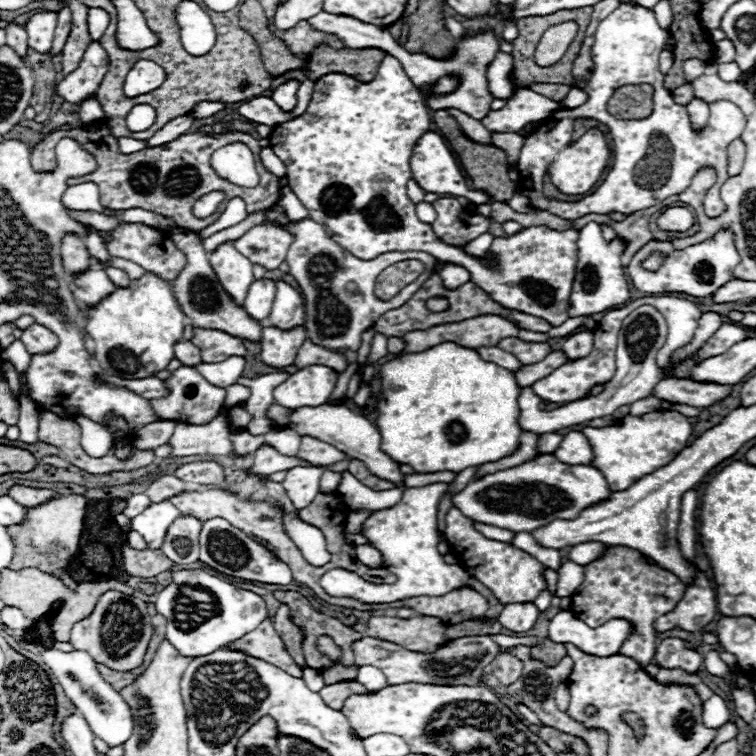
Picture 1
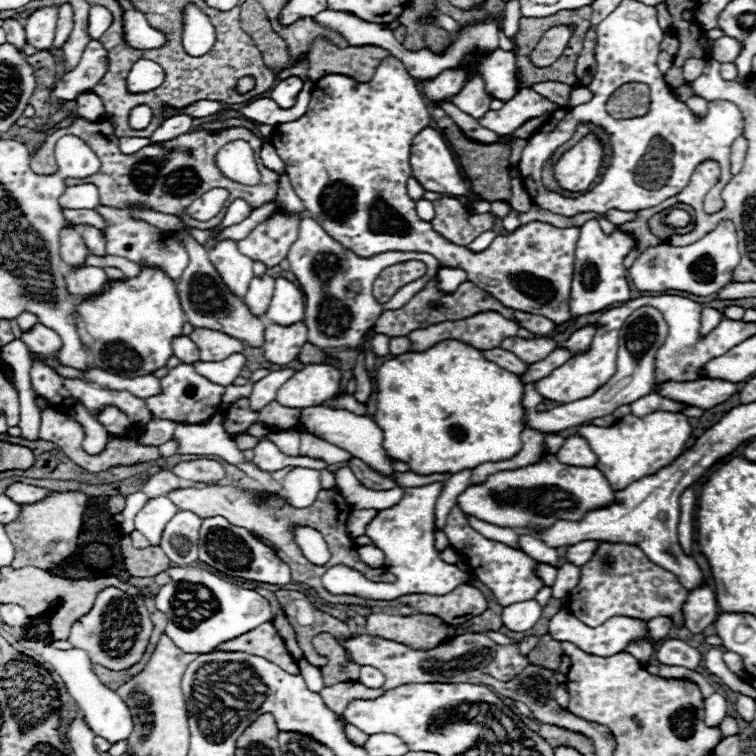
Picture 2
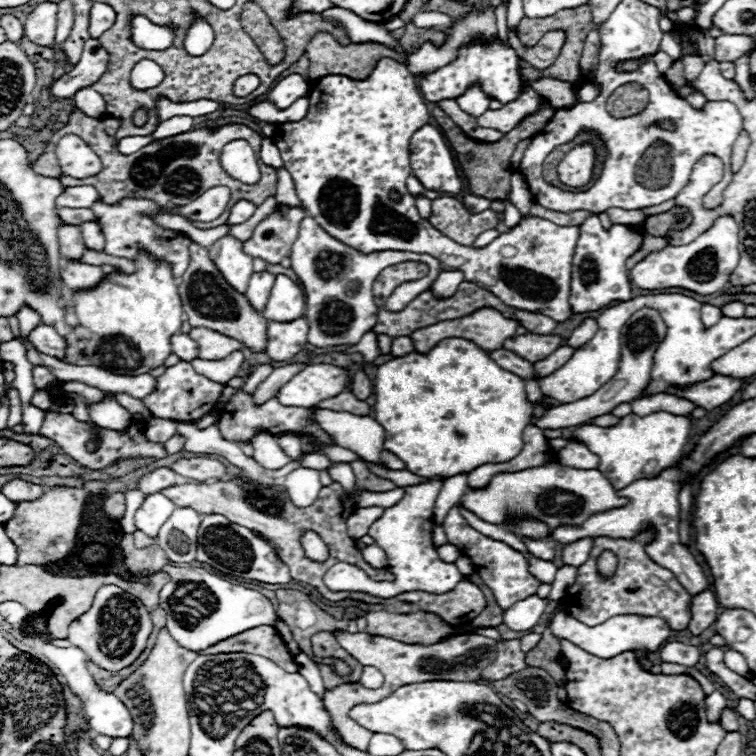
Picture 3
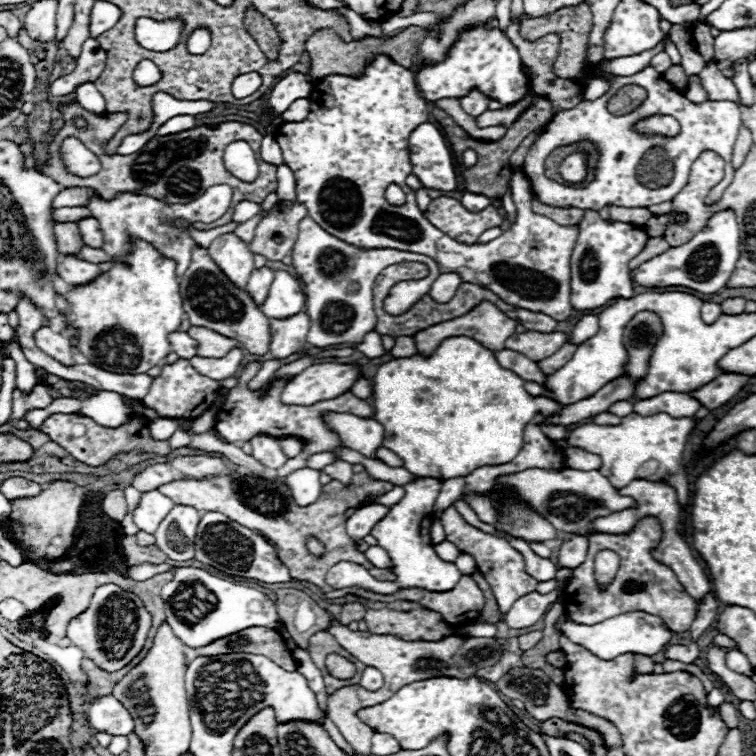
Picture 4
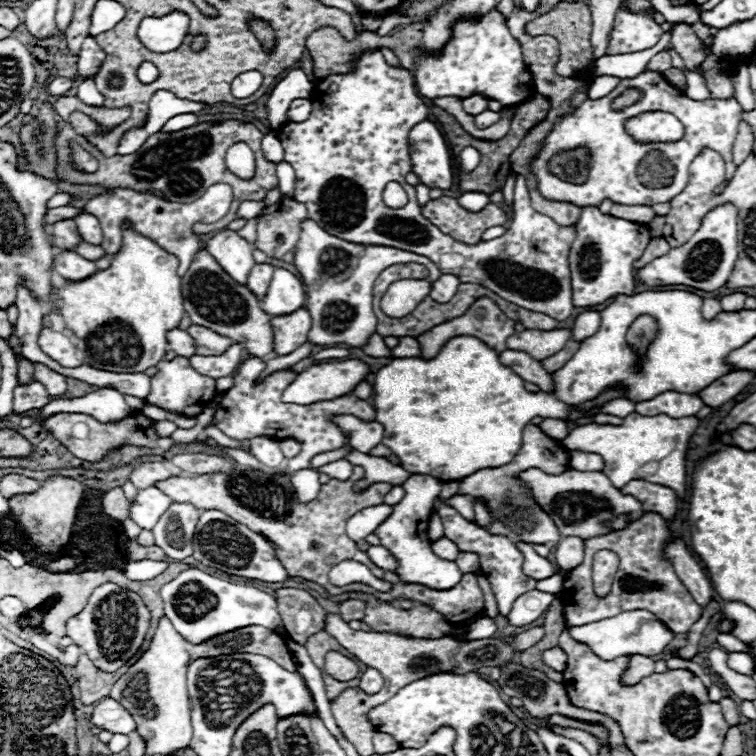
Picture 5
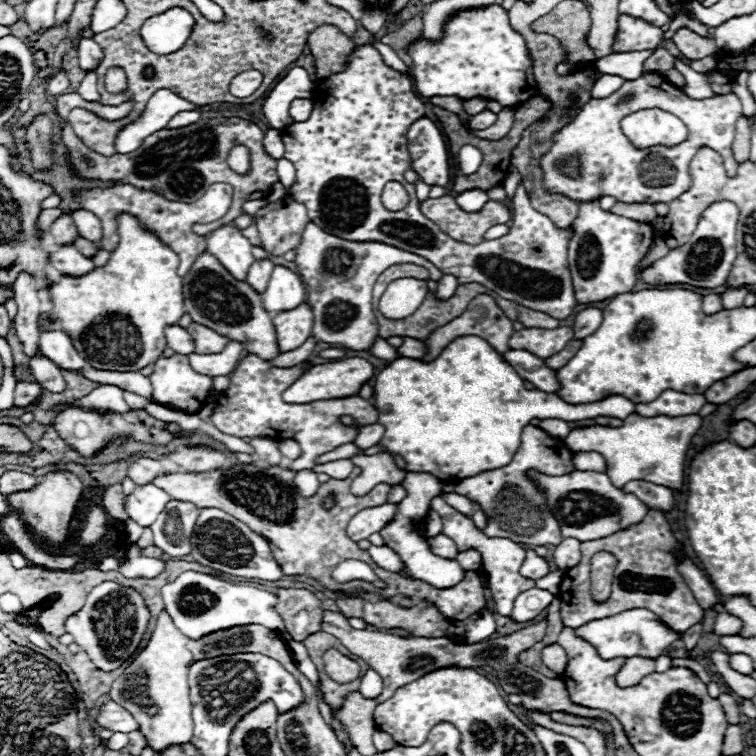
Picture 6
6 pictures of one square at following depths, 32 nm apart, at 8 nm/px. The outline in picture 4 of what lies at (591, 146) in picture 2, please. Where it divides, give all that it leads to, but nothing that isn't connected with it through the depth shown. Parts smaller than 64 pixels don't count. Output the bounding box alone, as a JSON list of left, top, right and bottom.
[524,66,742,210]

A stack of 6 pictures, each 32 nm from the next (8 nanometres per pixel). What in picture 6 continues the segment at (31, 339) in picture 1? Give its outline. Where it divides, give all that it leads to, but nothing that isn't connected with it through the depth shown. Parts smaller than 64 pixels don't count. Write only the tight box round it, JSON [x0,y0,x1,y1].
[40,330,86,370]

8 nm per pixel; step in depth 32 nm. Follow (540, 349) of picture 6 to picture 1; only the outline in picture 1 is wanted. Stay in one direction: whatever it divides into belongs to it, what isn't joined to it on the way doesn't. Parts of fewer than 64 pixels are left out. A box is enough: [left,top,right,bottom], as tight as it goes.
[498,338,552,364]

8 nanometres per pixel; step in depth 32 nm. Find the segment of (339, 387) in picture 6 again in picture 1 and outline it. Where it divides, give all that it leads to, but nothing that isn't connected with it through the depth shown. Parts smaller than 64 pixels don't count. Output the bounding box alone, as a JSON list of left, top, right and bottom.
[274,364,338,408]

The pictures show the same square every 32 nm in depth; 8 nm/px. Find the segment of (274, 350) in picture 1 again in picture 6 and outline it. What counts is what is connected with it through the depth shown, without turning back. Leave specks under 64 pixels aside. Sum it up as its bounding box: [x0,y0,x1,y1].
[272,302,314,352]

